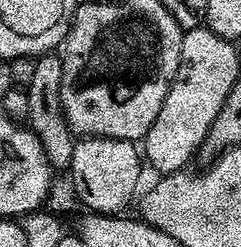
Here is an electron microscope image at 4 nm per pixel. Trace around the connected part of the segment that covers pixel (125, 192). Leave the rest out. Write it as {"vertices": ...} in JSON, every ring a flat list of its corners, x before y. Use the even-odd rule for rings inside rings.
{"vertices":[[85,136,76,140,74,146,74,154,72,155,72,162,70,165,70,173,72,172,72,188,76,191,76,196,85,204,87,211,92,214,120,214,125,211,124,207,133,200,137,195,136,187,140,184,140,160,142,164,142,152,139,147,133,141,130,140,119,140,118,138,106,138,105,136]]}

